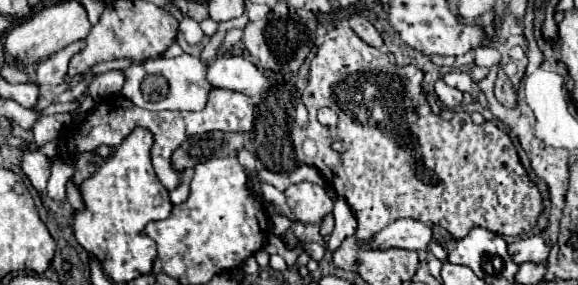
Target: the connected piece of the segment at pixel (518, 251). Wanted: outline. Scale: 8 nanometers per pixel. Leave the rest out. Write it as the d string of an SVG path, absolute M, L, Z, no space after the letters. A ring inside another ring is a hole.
M534 235L534 237L526 237L526 239L518 239L512 241L508 245L508 253L514 259L514 263L544 263L548 259L548 243L544 237Z

